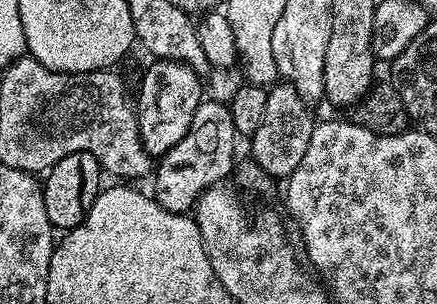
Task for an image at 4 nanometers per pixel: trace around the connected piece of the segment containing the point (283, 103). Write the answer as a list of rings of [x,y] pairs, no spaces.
[[[285,82],[272,86],[267,92],[265,101],[265,118],[257,133],[249,136],[251,143],[250,158],[272,180],[285,181],[301,165],[301,157],[305,157],[305,149],[309,149],[309,137],[313,137],[313,129],[317,122],[316,116],[311,116],[308,100],[300,97]]]

